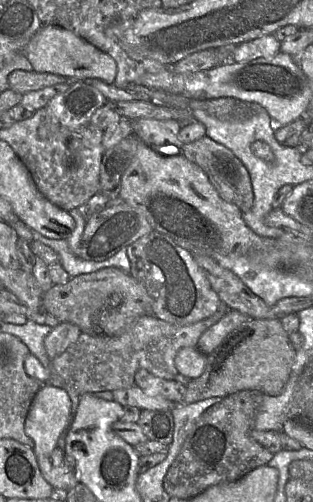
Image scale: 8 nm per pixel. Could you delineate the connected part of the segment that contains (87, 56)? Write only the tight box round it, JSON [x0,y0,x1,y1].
[23,25,117,84]

